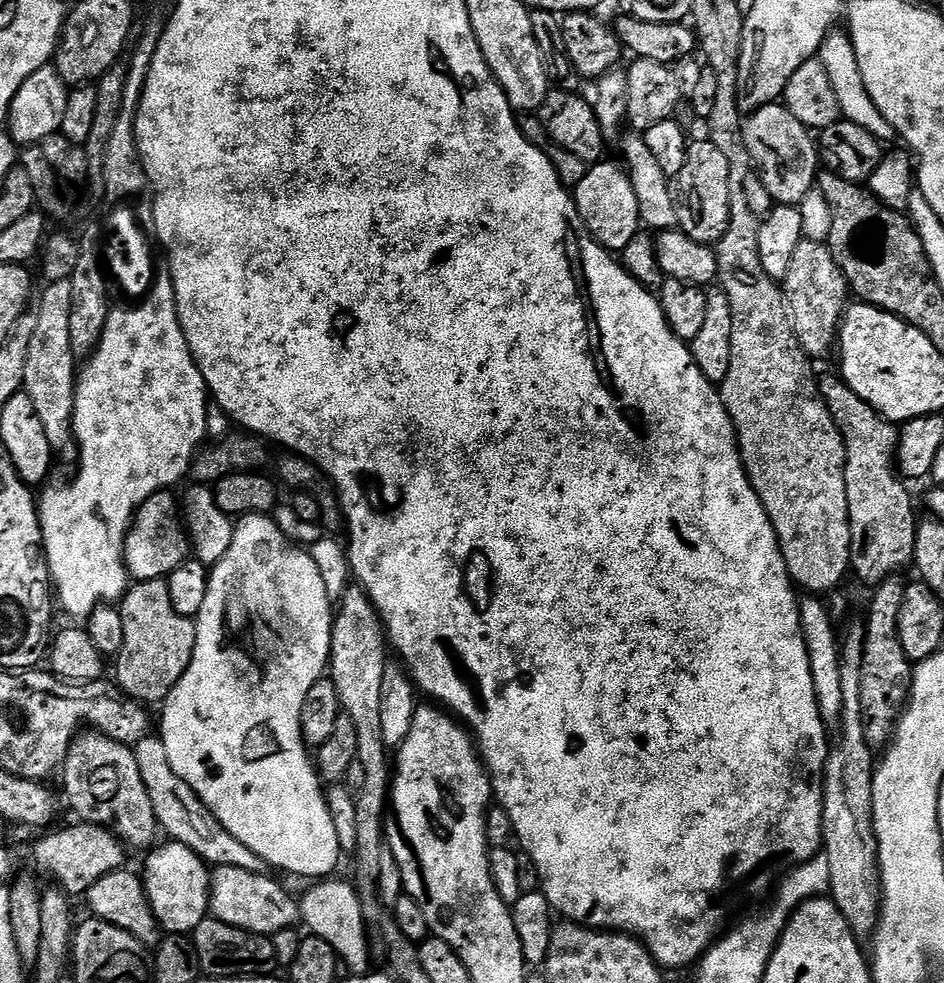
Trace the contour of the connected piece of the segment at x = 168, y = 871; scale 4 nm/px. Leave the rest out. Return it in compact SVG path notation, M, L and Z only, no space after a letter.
M175 842L153 847L147 853L142 879L152 913L168 934L191 934L203 920L209 919L212 902L212 872L209 865L189 846Z

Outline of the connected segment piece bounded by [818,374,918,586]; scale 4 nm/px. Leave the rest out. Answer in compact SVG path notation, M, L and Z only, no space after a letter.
M821 375L818 380L820 397L826 402L830 410L832 420L844 440L846 450L846 502L850 514L850 534L852 535L852 562L850 565L851 575L857 576L864 584L875 586L893 579L903 568L911 569L914 558L914 538L918 515L912 509L912 496L908 493L909 485L898 475L894 467L896 463L896 441L898 428L895 423L889 422L880 416L850 386L845 384L839 375Z

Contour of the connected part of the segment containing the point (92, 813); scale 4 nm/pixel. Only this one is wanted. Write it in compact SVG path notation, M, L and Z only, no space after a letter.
M95 730L81 731L64 759L63 776L64 796L83 823L107 828L129 849L153 847L152 839L158 835L154 806L142 780L142 770L138 770L136 753L129 745L114 742Z

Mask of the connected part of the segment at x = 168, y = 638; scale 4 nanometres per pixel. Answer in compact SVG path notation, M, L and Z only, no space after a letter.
M167 579L142 580L133 583L124 593L118 604L122 618L122 650L114 657L116 664L115 683L120 689L131 696L133 700L140 701L145 706L159 705L167 700L174 686L186 674L190 662L194 658L196 649L196 625L191 619L178 610L174 610L174 602L170 602L170 586Z

